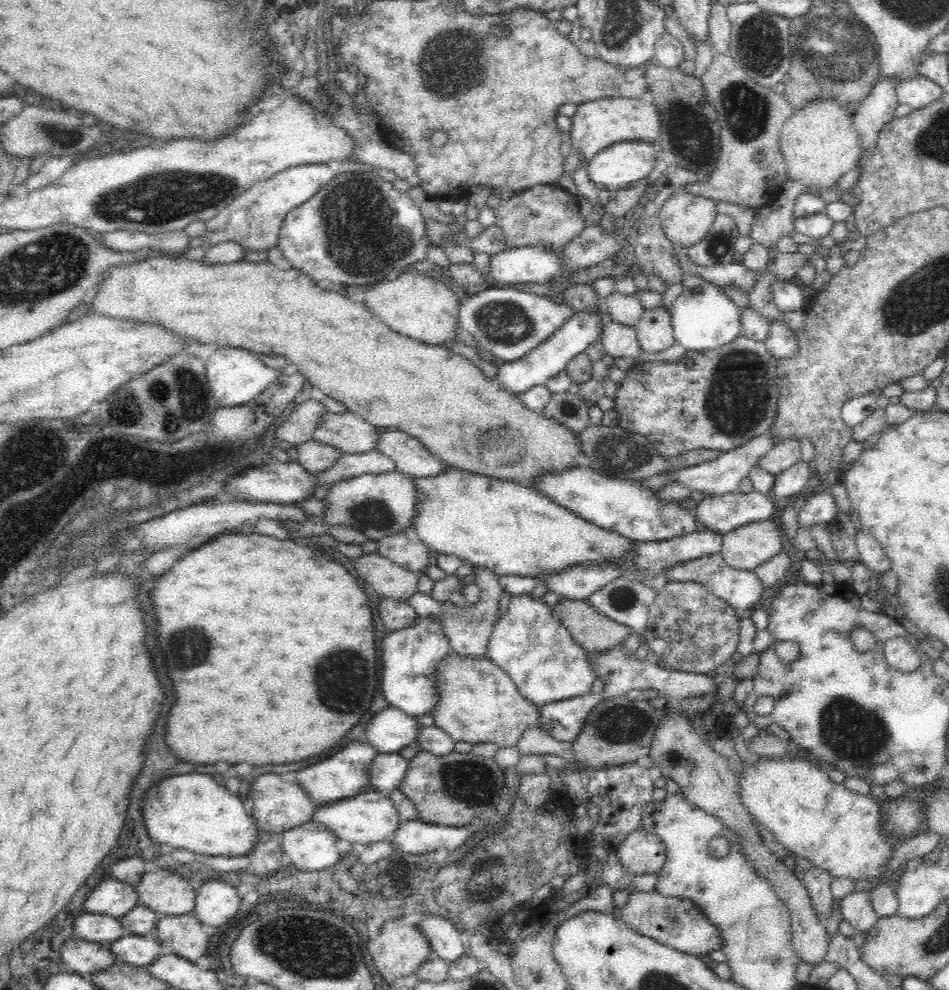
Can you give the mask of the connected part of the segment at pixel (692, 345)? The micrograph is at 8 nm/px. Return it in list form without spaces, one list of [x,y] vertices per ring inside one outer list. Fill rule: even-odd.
[[[704,281],[696,290],[683,290],[669,307],[675,342],[687,351],[709,351],[731,343],[742,334],[740,308],[714,283]]]

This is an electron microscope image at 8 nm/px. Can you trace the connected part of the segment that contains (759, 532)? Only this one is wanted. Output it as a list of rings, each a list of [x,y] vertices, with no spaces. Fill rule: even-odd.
[[[763,520],[748,523],[722,535],[720,554],[724,562],[736,569],[753,571],[782,550],[782,532],[778,523]]]

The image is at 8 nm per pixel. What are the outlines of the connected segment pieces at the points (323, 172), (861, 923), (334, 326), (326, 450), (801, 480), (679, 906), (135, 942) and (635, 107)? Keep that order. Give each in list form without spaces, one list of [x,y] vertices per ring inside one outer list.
[[[326,163],[302,164],[294,168],[286,168],[264,182],[256,182],[223,211],[213,216],[212,220],[206,221],[207,232],[204,239],[212,245],[232,241],[247,250],[266,251],[276,246],[286,212],[312,199],[312,196],[319,192],[322,186],[329,184],[334,176]]]
[[[856,889],[842,898],[833,898],[837,899],[837,910],[843,920],[848,921],[856,933],[868,933],[880,918],[873,909],[869,892],[866,889]]]
[[[159,256],[150,257],[140,260],[140,262],[130,262],[130,264],[120,264],[120,266],[110,266],[108,270],[104,270],[100,274],[100,280],[96,284],[97,294],[90,304],[90,310],[102,316],[110,316],[112,318],[120,318],[120,320],[140,320],[140,323],[160,324],[162,328],[168,328],[170,332],[184,336],[186,340],[194,340],[198,344],[212,344],[216,342],[216,346],[234,346],[234,348],[248,348],[252,352],[258,354],[272,354],[274,346],[276,352],[284,354],[286,358],[290,358],[290,362],[294,362],[296,366],[292,369],[304,372],[304,376],[308,383],[314,389],[322,391],[326,396],[336,399],[340,404],[344,404],[346,410],[356,413],[365,421],[375,427],[385,427],[396,429],[411,437],[417,438],[419,442],[426,448],[432,456],[444,461],[447,465],[454,468],[461,468],[468,472],[490,476],[492,478],[500,478],[504,480],[515,480],[519,483],[526,483],[530,476],[540,474],[542,470],[550,472],[558,472],[564,468],[570,468],[579,460],[582,460],[581,440],[578,433],[570,431],[570,429],[560,425],[558,421],[550,419],[542,413],[530,411],[522,401],[519,395],[512,395],[510,391],[506,391],[496,376],[489,379],[484,377],[484,373],[471,363],[466,357],[458,353],[452,353],[442,345],[426,344],[420,340],[408,338],[394,332],[388,325],[384,324],[380,319],[366,307],[354,292],[348,292],[344,289],[339,291],[328,291],[318,287],[315,280],[312,280],[307,274],[300,272],[292,267],[287,267],[275,262],[252,262],[238,260],[238,262],[228,262],[228,264],[218,263],[209,264],[203,261],[192,261],[190,259],[178,258],[178,256]]]
[[[313,438],[296,446],[296,452],[298,463],[311,473],[318,473],[320,470],[330,468],[343,454],[330,444],[317,442]]]
[[[800,459],[788,470],[774,475],[774,484],[772,484],[770,492],[768,492],[768,497],[777,503],[796,498],[800,494],[800,490],[808,482],[808,478],[810,478],[808,463]]]
[[[634,890],[633,893],[629,893],[627,902],[620,908],[620,912],[620,918],[633,931],[689,955],[709,954],[711,950],[718,949],[721,944],[720,931],[690,900],[662,896],[656,891]]]
[[[123,934],[118,940],[104,944],[104,947],[108,947],[108,951],[112,951],[116,961],[130,966],[147,966],[160,955],[160,945],[152,935]]]
[[[605,98],[577,105],[571,116],[569,135],[571,148],[577,150],[586,166],[601,150],[624,140],[647,140],[655,144],[660,135],[660,113],[648,98]]]

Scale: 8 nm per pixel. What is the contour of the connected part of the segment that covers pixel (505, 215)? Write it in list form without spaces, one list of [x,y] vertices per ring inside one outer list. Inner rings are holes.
[[[556,183],[536,184],[524,191],[508,193],[495,209],[495,224],[504,233],[509,249],[542,245],[562,250],[565,244],[572,242],[586,228],[586,219],[580,213],[577,197]]]

